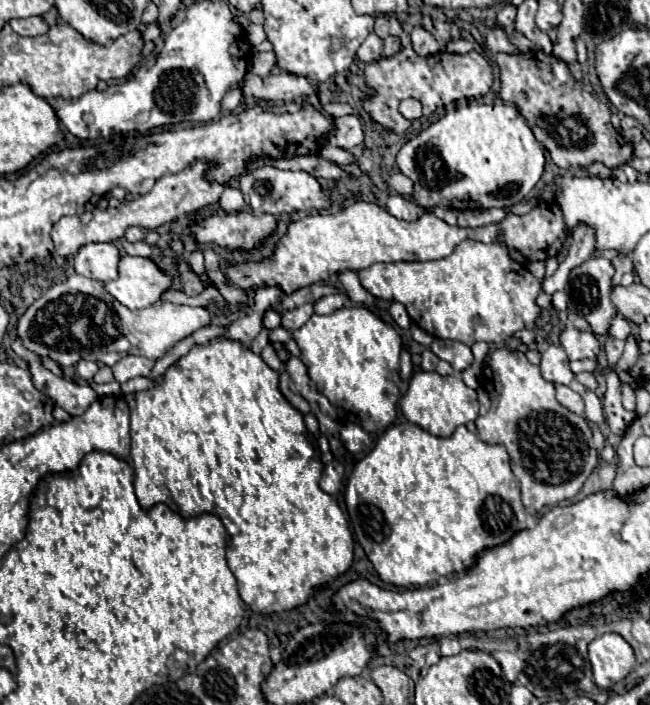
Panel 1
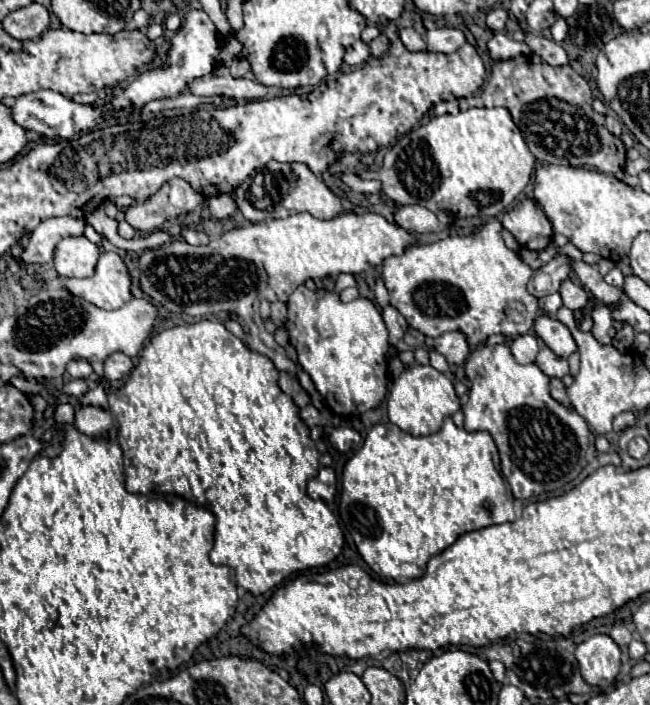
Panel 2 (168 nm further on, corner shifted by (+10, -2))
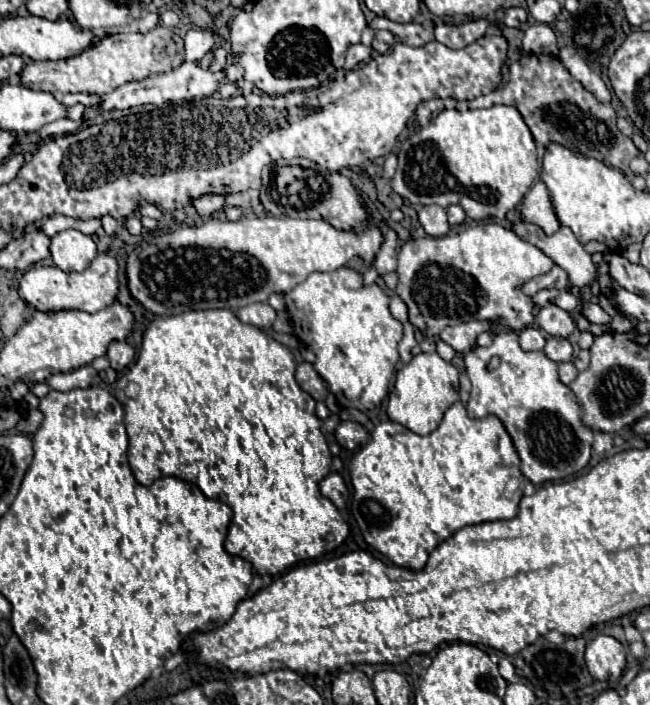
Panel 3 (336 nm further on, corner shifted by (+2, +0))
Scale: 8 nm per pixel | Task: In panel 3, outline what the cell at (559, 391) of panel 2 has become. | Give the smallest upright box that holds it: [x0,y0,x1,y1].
[560,362,578,384]

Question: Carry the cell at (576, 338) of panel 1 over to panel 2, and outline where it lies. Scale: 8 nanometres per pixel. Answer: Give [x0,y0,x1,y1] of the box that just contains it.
[534,314,578,356]

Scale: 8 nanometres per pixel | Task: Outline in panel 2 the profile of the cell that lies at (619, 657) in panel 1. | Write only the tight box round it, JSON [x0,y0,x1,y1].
[576,634,620,688]

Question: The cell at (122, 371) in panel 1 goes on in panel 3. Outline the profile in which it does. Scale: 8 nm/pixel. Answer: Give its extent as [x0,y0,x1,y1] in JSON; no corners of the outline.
[108,342,134,372]

